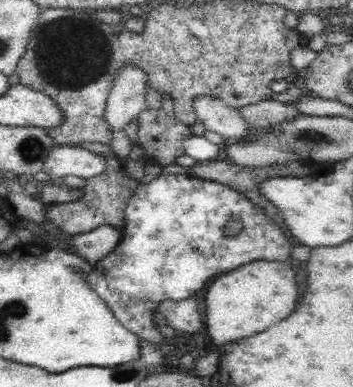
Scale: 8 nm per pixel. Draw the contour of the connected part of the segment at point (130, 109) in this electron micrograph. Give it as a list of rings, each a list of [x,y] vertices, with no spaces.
[[[127,64],[116,74],[116,83],[107,98],[104,107],[104,133],[121,131],[146,109],[147,74],[139,65]]]

